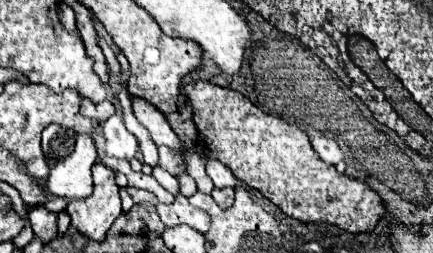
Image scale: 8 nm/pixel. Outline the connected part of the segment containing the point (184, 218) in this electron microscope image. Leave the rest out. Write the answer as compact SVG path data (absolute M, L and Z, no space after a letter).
M178 194L172 204L158 204L156 210L160 214L160 220L166 224L166 228L186 224L198 230L200 234L206 234L210 228L210 216L204 210L194 208L182 194Z

